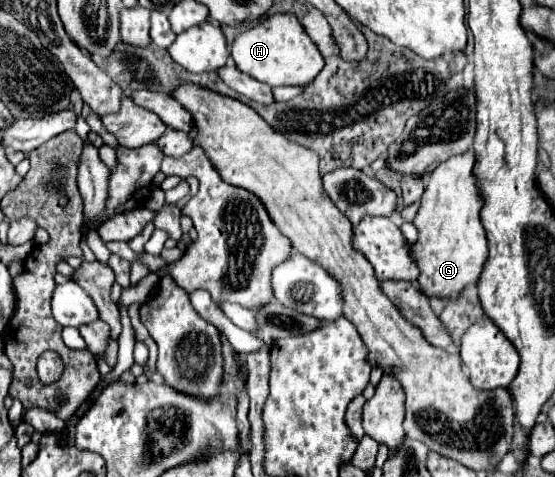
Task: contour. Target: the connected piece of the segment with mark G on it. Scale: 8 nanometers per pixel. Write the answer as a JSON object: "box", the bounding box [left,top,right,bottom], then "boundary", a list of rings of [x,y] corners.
{"box":[411,151,487,299],"boundary":[[[473,151],[461,157],[449,157],[449,161],[441,163],[437,173],[429,177],[419,213],[413,219],[419,239],[411,247],[411,259],[419,267],[417,283],[427,297],[451,299],[479,281],[487,261],[487,237],[479,209],[481,195],[477,195],[477,179],[473,177]]]}

